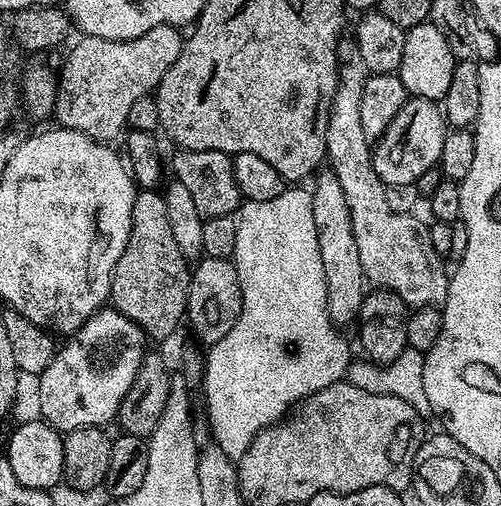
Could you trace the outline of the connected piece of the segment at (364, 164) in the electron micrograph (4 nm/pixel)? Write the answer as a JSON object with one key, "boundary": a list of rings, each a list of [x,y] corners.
{"boundary":[[[342,38],[337,41],[337,89],[331,102],[331,114],[327,122],[327,146],[325,155],[328,167],[339,178],[343,186],[343,198],[347,198],[347,210],[351,214],[351,230],[355,230],[355,246],[359,246],[359,262],[363,262],[363,274],[370,285],[386,292],[394,292],[410,309],[435,308],[444,305],[449,293],[450,273],[445,272],[446,261],[431,246],[429,224],[421,221],[417,214],[392,212],[387,206],[387,185],[375,174],[373,149],[367,134],[363,134],[363,125],[359,123],[359,98],[363,98],[363,86],[370,76],[359,54],[356,39]]]}

